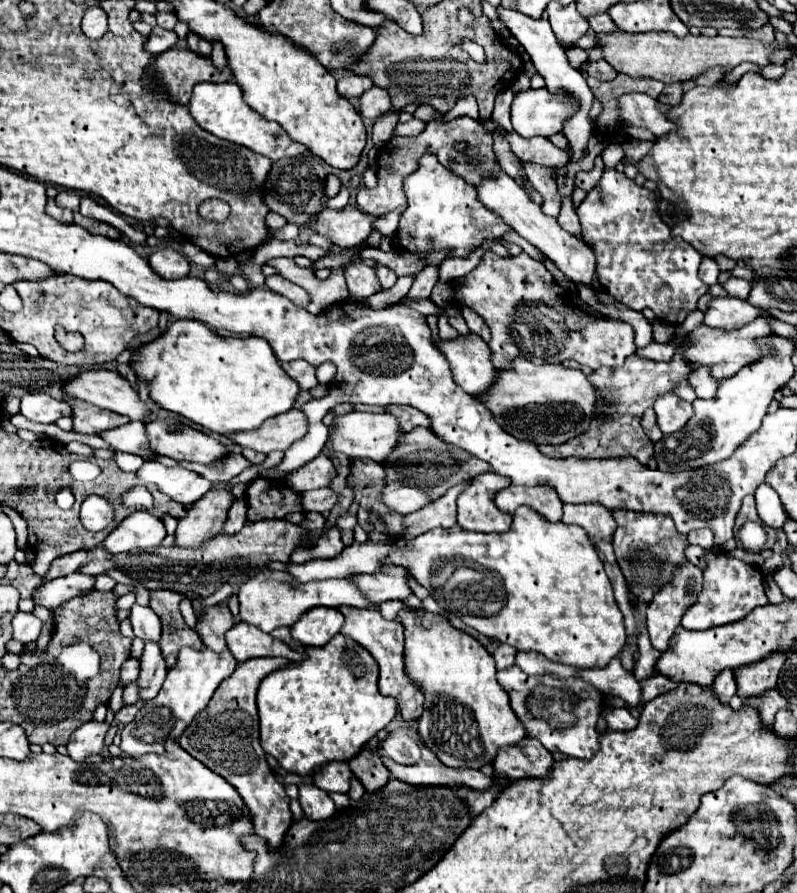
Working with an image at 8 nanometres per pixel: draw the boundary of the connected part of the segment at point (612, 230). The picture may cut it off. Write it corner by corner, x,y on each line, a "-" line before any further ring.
604,168
602,178
588,192
584,202
578,206
576,214
582,224
582,240
596,252
598,258
596,274
606,292
616,296
622,304
626,304
632,310
640,312
644,308
650,308
658,320
674,326
680,326
686,320
686,316
692,310
696,310
698,298
708,292
708,284
704,284
698,278
702,254
698,254
698,250
694,250
688,242
672,236
670,228
656,210
654,192
646,190
644,186
638,186
634,180
626,178
616,168

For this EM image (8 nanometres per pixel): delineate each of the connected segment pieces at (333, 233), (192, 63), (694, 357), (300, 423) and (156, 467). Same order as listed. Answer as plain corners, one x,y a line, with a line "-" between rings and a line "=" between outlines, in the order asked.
346,204
342,210
322,210
322,214
318,214
318,222
314,222
312,228
328,236
340,248
354,248
368,238
372,218
358,210
358,206
=
166,50
162,54
158,54
154,58
154,62
146,68
144,72
144,88
148,92
156,92
156,88
164,90
166,96
174,102
174,104
182,104
186,106
188,100
190,100
190,94
192,94
192,88
194,84
198,82
226,82
232,78
232,72
230,70
224,70
220,72
208,58
202,58
190,50
=
762,314
758,316
754,322
738,328
738,330
718,330
718,328
710,328
710,326
698,326
694,332
690,332
686,336
686,340
690,342
688,350
686,350
686,358
700,366
700,364
708,364
712,368
712,376
716,378
730,378
734,376
740,368
748,366
750,362
756,362
760,358
760,346
758,340
760,338
770,338
774,336
774,330
770,326
770,322
776,320
772,314
=
294,408
286,414
266,420
258,430
246,434
230,434
230,438
246,448
268,454
274,450
288,450
296,440
304,438
308,432
308,418
302,410
=
144,462
142,468
136,472
136,478
144,484
156,484
160,492
168,494
174,502
180,502
184,506
194,504
210,490
210,482
196,472
190,472
180,466
168,468
160,462

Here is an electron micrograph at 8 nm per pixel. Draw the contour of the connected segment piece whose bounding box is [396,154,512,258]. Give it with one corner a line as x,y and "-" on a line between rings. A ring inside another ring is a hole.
426,154
414,174
404,180
404,192
408,198
408,208
400,218
396,230
398,246
406,252
422,254
430,250
448,250
448,256
468,258
474,248
478,248
486,238
500,238
506,232
512,232
498,214
486,210
478,202
478,192
474,186
466,184
460,176
450,174
436,156

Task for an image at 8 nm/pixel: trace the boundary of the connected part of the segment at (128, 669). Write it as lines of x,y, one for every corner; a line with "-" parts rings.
130,658
128,662
124,662
122,666
122,686
128,686
130,682
134,682
138,678
140,672
140,662
136,658

